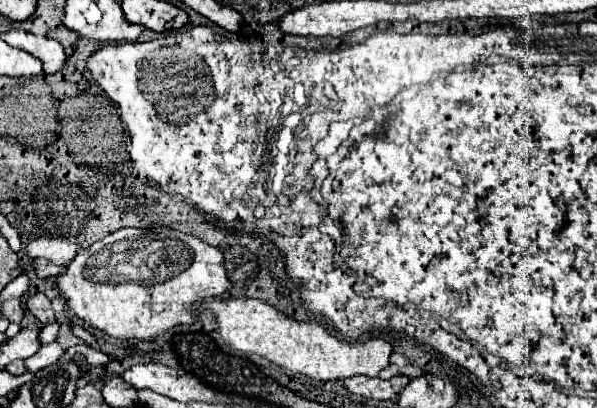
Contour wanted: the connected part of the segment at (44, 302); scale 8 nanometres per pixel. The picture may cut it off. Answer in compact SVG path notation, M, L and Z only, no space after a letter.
M34 292L28 300L26 300L26 310L38 318L42 324L48 324L50 318L54 318L54 312L50 308L50 300L44 292Z

